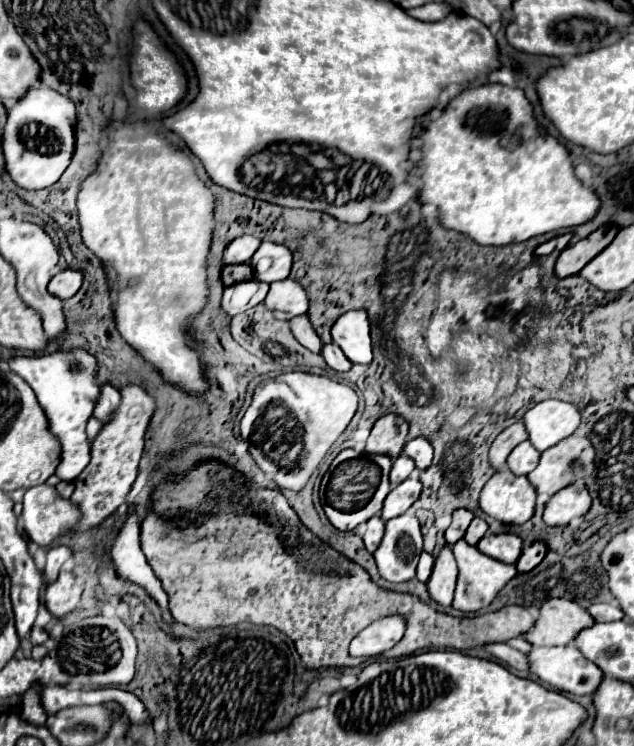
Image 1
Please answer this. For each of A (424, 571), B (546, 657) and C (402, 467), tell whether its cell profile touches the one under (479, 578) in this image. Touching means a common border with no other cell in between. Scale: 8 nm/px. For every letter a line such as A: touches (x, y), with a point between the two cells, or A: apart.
A: apart
B: apart
C: apart

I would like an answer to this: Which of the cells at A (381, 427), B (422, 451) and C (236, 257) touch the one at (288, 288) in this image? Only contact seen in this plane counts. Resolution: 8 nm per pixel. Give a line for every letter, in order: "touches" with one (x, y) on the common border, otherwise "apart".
A: apart
B: apart
C: apart

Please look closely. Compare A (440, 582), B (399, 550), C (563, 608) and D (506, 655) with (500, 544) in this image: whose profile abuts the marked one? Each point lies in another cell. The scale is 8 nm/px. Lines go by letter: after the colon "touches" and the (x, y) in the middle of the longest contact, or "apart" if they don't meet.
A: apart
B: apart
C: apart
D: apart

